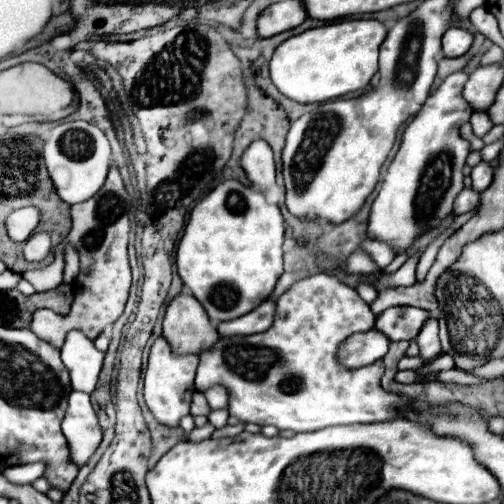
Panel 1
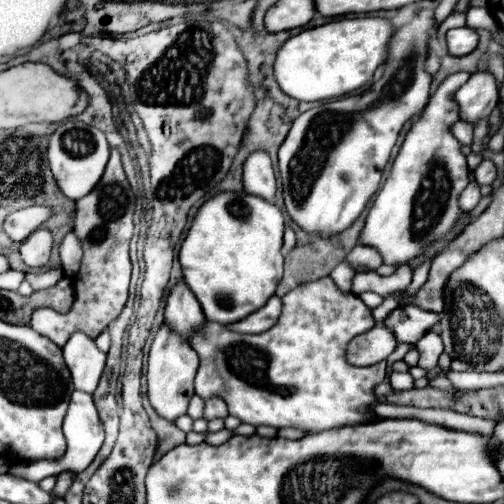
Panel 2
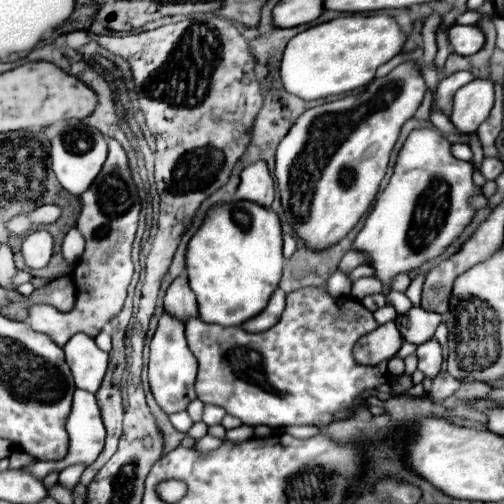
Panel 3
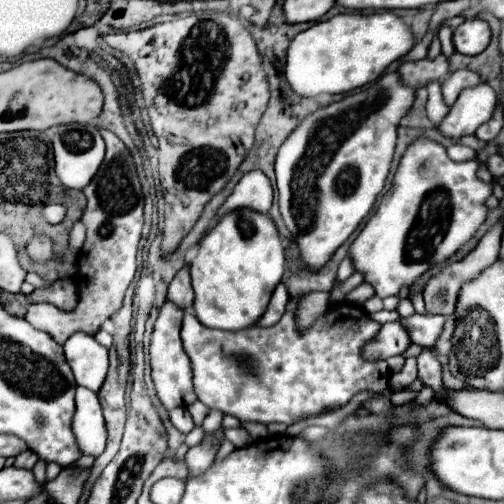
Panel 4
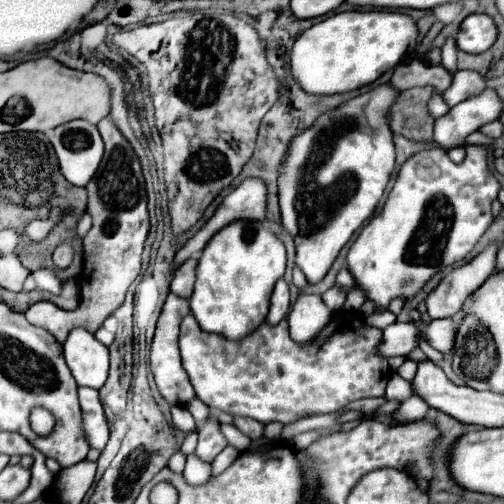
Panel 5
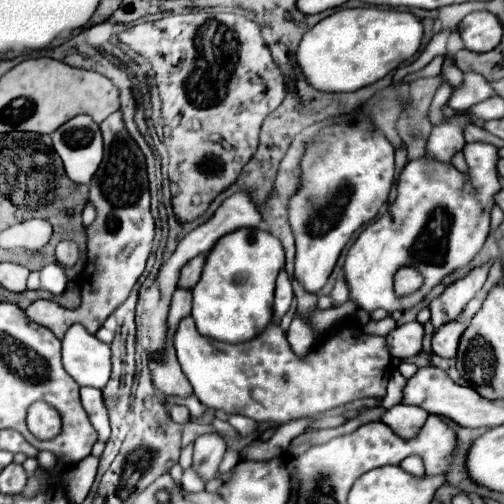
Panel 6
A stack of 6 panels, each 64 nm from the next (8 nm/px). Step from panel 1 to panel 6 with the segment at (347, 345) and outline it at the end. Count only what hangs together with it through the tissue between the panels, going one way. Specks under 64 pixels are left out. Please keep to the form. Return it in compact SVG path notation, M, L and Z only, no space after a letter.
M408 322L398 326L386 338L390 356L400 360L416 356L418 352L422 352L422 338L424 338L424 326L420 322Z

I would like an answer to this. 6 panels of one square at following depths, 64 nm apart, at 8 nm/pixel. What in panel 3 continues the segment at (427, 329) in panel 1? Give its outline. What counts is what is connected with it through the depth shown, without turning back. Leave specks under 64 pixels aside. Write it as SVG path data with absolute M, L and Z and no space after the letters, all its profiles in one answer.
M428 340L428 344L418 346L418 370L426 378L436 378L442 366L442 350L436 340Z

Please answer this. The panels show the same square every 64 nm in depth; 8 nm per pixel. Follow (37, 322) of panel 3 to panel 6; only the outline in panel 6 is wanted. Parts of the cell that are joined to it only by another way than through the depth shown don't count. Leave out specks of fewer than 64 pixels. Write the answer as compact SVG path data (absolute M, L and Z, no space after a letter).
M114 112L100 124L104 136L104 160L90 182L90 202L96 206L96 220L86 228L88 232L88 262L80 276L82 304L76 310L64 310L50 300L36 300L26 308L26 314L36 324L50 328L58 338L72 324L84 324L92 334L104 320L130 296L134 284L146 268L154 240L154 218L150 212L150 188L146 174L146 158L138 144L128 134L122 112Z

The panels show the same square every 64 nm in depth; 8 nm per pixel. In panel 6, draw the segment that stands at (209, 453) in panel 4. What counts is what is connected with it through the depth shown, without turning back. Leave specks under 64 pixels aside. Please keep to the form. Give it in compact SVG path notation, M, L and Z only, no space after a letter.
M188 468L188 470L184 472L184 476L182 476L182 486L184 486L186 492L202 492L202 490L204 490L204 482L200 480L200 476L198 476L192 468Z

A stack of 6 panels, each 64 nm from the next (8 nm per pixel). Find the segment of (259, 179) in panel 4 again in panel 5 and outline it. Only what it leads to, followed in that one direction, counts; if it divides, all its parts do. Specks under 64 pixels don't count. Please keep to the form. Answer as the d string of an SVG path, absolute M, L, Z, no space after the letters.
M256 178L244 180L236 190L232 190L224 202L216 208L214 216L176 252L174 270L194 252L204 250L208 240L220 232L224 226L236 220L264 220L266 214L266 184Z

